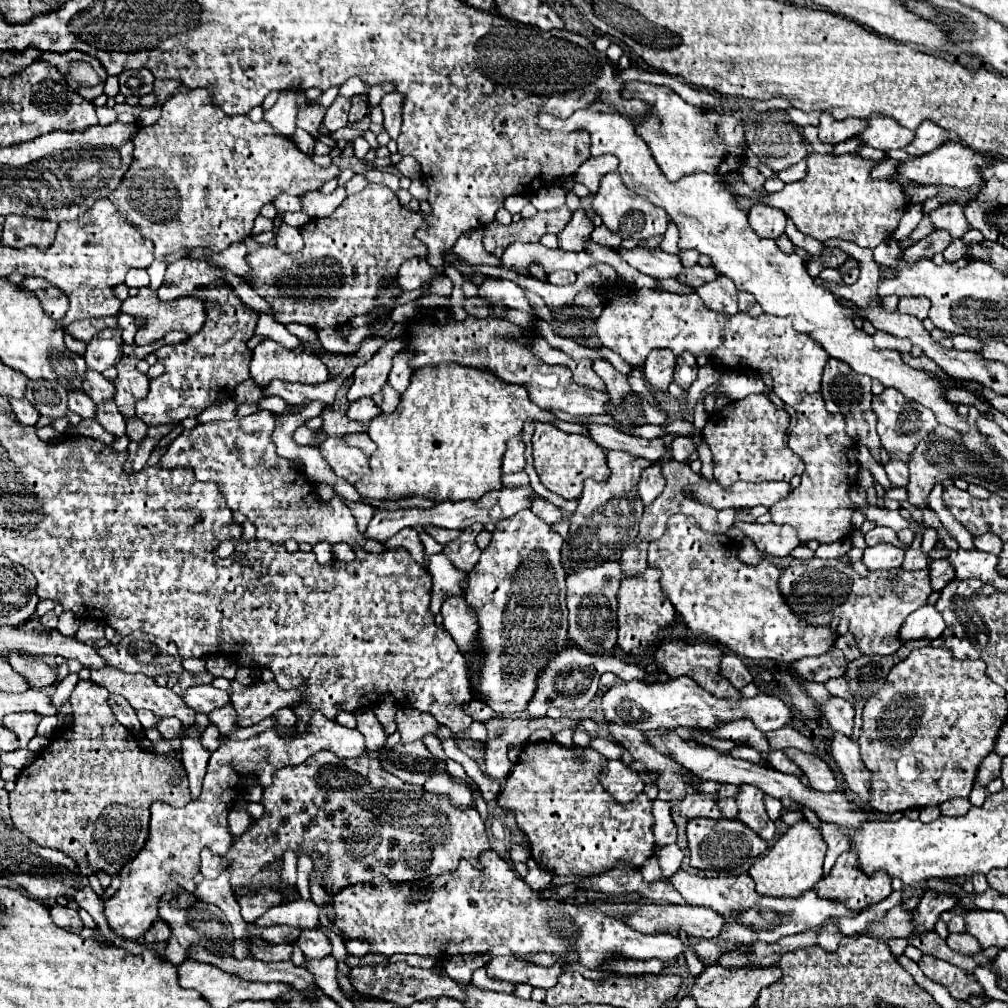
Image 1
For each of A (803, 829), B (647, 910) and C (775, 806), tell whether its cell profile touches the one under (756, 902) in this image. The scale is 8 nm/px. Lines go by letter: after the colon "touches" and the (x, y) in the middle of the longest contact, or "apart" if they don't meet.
A: touches (770, 895)
B: touches (714, 910)
C: apart

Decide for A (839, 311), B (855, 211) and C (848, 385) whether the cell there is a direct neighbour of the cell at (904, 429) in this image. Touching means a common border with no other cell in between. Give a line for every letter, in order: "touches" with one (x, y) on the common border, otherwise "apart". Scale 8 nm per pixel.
A: touches (916, 402)
B: apart
C: touches (876, 421)

